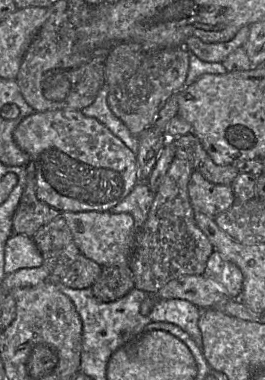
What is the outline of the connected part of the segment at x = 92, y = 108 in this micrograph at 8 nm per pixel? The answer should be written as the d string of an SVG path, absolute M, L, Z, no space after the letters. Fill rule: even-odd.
M104 83L94 102L81 110L82 114L97 119L117 136L132 152L138 151L138 137L115 116L108 106L108 85Z

